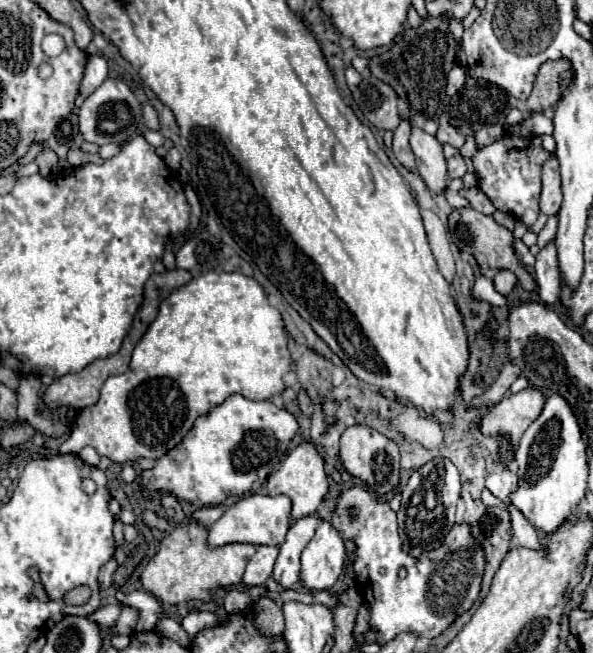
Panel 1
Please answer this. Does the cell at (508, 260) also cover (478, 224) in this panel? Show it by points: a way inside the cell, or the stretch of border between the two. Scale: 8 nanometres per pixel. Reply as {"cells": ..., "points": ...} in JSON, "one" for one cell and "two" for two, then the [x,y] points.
{"cells":"one","points":[[494,241]]}

